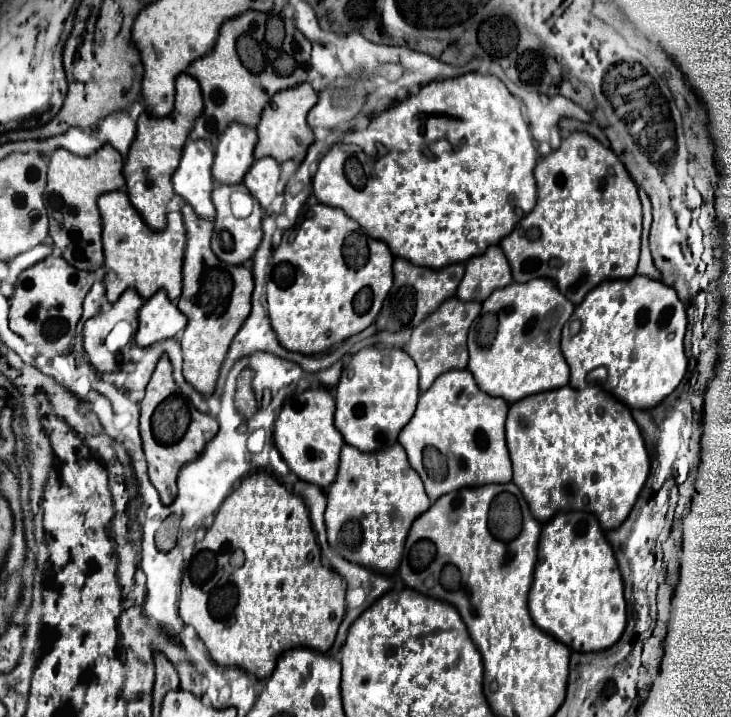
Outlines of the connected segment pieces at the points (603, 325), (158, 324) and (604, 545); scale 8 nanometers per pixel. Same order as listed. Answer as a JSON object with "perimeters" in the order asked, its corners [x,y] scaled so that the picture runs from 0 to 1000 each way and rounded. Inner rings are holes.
{"perimeters":[[[[866,384],[863,389],[828,389],[819,395],[811,406],[803,409],[803,414],[787,428],[784,439],[770,456],[767,467],[767,490],[776,501],[776,509],[781,515],[781,540],[795,543],[803,534],[803,523],[819,512],[828,509],[833,523],[825,534],[825,543],[850,556],[863,570],[891,570],[899,562],[904,562],[921,543],[932,534],[940,517],[940,498],[934,490],[934,470],[937,470],[940,442],[937,442],[937,425],[929,420],[921,400],[896,392],[885,384]],[[787,450],[792,459],[787,464]]],[[[223,403],[207,411],[190,431],[190,456],[185,464],[185,478],[193,484],[209,481],[220,473],[239,470],[256,453],[253,439],[228,414]]],[[[767,713],[743,732],[737,777],[724,827],[729,869],[787,908],[836,902],[858,869],[852,810],[828,743],[803,713]]]]}

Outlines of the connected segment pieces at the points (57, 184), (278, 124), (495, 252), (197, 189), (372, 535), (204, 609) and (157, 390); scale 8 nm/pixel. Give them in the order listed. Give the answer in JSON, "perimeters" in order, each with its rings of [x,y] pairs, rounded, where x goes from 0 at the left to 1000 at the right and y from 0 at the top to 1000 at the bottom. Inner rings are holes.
{"perimeters":[[[[149,199],[135,205],[135,211],[124,213],[122,219],[103,219],[103,213],[92,208],[75,208],[67,216],[64,261],[59,269],[59,280],[67,297],[67,328],[73,331],[73,342],[83,350],[83,358],[100,372],[127,381],[130,372],[141,367],[133,275],[171,258],[166,236],[168,219]]],[[[409,116],[398,124],[387,124],[371,135],[371,144],[360,152],[360,160],[352,172],[352,202],[349,202],[349,222],[357,219],[376,219],[379,225],[404,222],[406,227],[417,219],[420,205],[428,199],[428,185],[417,172],[423,152],[434,144],[434,130],[423,116]]],[[[672,342],[661,356],[650,356],[636,367],[636,386],[625,400],[631,420],[663,420],[677,400],[702,392],[699,372],[683,342]]],[[[256,194],[245,233],[237,241],[239,269],[248,272],[264,294],[278,305],[294,303],[294,289],[289,280],[291,266],[291,208],[280,194]]],[[[549,618],[499,632],[469,621],[458,674],[447,682],[445,735],[453,766],[480,785],[508,791],[521,799],[538,799],[549,782],[557,741],[570,718],[590,704],[579,671],[560,649]]],[[[365,657],[341,660],[305,699],[294,729],[267,760],[248,813],[245,858],[256,872],[267,874],[297,927],[324,927],[352,947],[368,944],[382,914],[401,902],[445,911],[456,900],[461,874],[472,858],[472,816],[469,808],[439,782],[415,696],[393,685],[390,676]]],[[[220,495],[212,512],[212,520],[201,537],[198,554],[193,559],[190,596],[193,596],[196,629],[198,629],[201,651],[204,651],[204,668],[212,676],[220,693],[220,702],[234,704],[242,690],[239,668],[242,668],[245,654],[278,629],[280,618],[291,612],[300,596],[297,596],[297,584],[289,582],[286,576],[278,579],[275,573],[261,570],[261,562],[248,551],[237,529],[237,512],[228,495]]]]}

